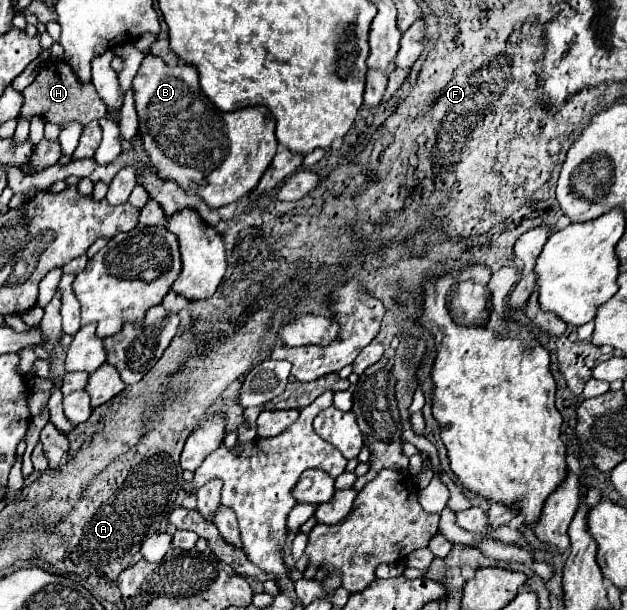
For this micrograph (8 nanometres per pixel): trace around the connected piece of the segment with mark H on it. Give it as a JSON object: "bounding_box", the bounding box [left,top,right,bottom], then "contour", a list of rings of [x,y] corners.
{"bounding_box":[20,61,106,129],"contour":[[[50,61],[46,67],[42,67],[36,79],[32,81],[32,85],[28,85],[22,91],[22,95],[24,95],[24,105],[20,115],[26,121],[40,117],[44,123],[54,123],[60,129],[64,129],[72,121],[86,125],[106,115],[106,103],[98,97],[98,91],[94,89],[94,85],[90,85],[90,81],[80,81],[74,69],[66,61]]]}

